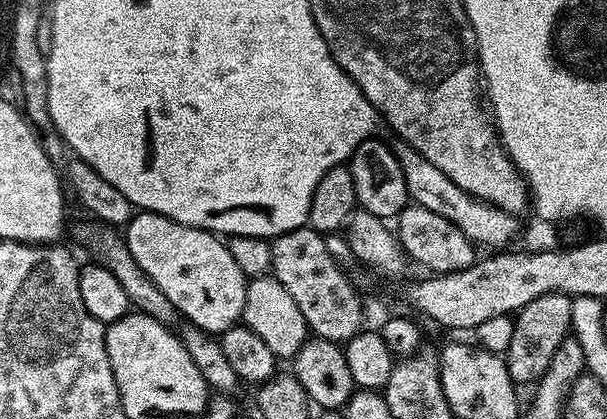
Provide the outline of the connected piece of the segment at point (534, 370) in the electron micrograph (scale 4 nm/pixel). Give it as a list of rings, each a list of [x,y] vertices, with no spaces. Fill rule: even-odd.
[[[549,293],[525,304],[514,315],[515,327],[511,330],[511,339],[507,342],[505,361],[509,376],[516,384],[522,382],[538,383],[543,373],[549,368],[549,360],[553,360],[553,352],[557,352],[557,344],[572,333],[572,297],[567,294]]]

